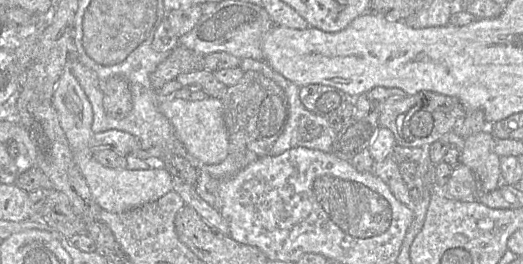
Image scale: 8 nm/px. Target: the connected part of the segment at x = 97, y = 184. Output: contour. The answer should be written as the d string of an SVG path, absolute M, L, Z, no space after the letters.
M66 136L66 139L67 139L68 143L69 143L70 148L71 148L74 161L75 161L77 167L79 168L81 174L82 174L83 177L85 178L85 180L86 180L86 182L87 182L87 185L88 185L88 187L89 187L89 189L90 189L90 192L91 192L91 195L92 195L92 197L93 197L93 199L94 199L95 202L96 202L102 209L104 209L104 210L107 210L107 211L112 212L112 213L122 213L122 212L128 211L128 210L130 210L130 209L133 209L133 208L135 208L135 207L139 207L139 206L141 206L141 205L144 205L144 204L146 204L146 203L156 201L156 200L158 200L160 197L162 197L163 195L165 195L166 193L168 193L168 192L170 192L170 191L173 190L173 186L172 186L172 175L171 175L165 168L163 168L163 167L155 167L155 166L154 166L154 167L150 167L150 168L147 169L147 170L108 169L108 168L102 167L102 166L101 166L100 164L98 164L98 162L95 160L95 158L94 158L94 150L91 150L89 147L82 147L82 148L78 148L78 149L75 150L75 149L73 149L73 147L71 146L71 144L70 144L69 139L68 139L67 136Z

